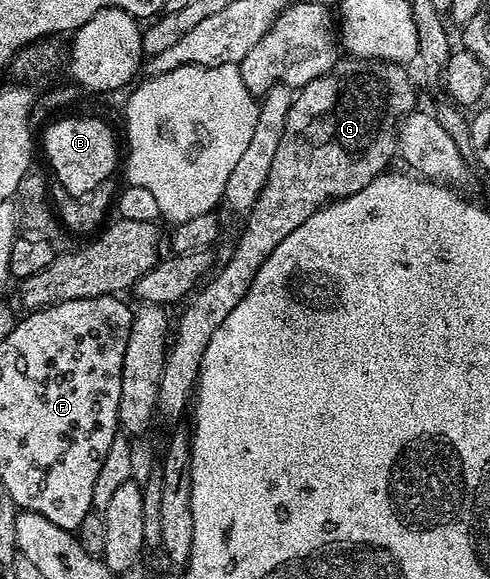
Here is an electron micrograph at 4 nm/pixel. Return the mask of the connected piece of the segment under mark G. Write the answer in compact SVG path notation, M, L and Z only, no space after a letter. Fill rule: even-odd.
M353 57L339 58L331 71L316 77L293 96L284 133L281 134L276 153L273 154L266 184L254 207L245 216L246 228L243 229L238 243L233 244L230 259L221 264L223 267L215 279L209 278L201 289L193 294L185 304L187 307L182 316L176 319L176 336L166 356L164 373L160 381L157 410L159 416L171 415L172 418L178 419L186 409L188 411L192 403L192 392L198 382L198 370L202 364L204 349L208 349L212 333L216 333L216 329L222 324L224 317L232 313L232 309L241 307L244 293L248 293L260 265L268 261L276 245L280 245L280 241L284 241L284 237L288 237L292 229L300 229L300 225L304 225L308 217L312 217L317 211L337 200L360 193L364 185L368 185L389 168L386 166L393 161L394 154L398 151L398 143L400 144L400 124L411 111L415 110L414 97L416 90L408 81L408 73L403 64Z

